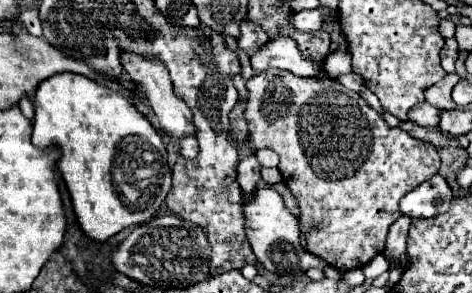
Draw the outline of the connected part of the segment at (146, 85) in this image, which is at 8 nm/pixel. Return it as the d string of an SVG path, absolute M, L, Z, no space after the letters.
M121 52L121 62L123 62L123 68L127 70L127 74L131 76L131 80L139 86L139 90L145 92L145 98L147 98L149 106L153 108L155 116L159 118L161 130L165 134L169 134L171 138L175 138L175 142L179 142L185 136L195 136L195 122L191 118L191 110L189 110L189 106L183 100L179 100L173 94L173 86L171 86L167 68L159 60L155 60L155 58L147 60L147 58L137 56L133 52Z

